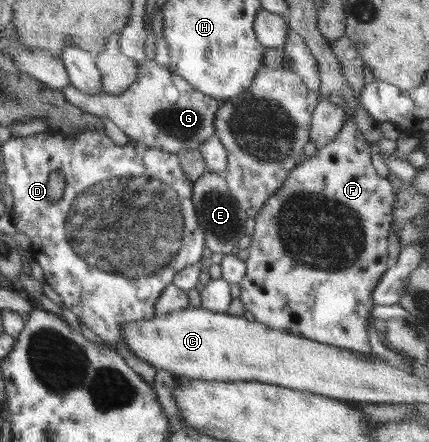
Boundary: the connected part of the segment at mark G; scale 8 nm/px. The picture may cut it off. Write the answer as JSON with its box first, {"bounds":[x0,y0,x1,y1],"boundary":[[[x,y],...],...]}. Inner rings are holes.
{"bounds":[61,60,222,154],"boundary":[[[145,60],[139,64],[137,80],[119,94],[85,94],[70,83],[61,90],[68,103],[88,114],[110,120],[129,138],[134,138],[148,147],[175,154],[184,148],[196,150],[208,137],[215,135],[216,111],[222,104],[219,98],[210,97],[194,89],[168,66],[158,65],[154,60]]]}

